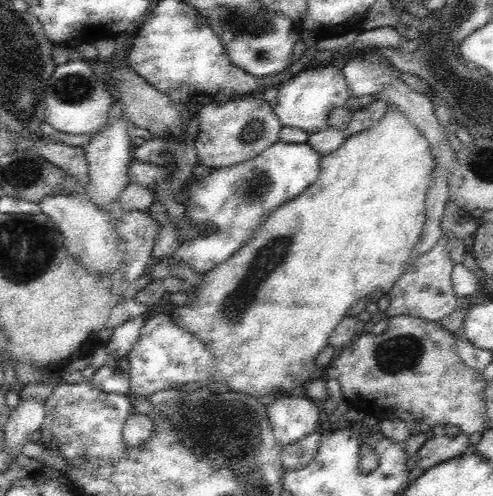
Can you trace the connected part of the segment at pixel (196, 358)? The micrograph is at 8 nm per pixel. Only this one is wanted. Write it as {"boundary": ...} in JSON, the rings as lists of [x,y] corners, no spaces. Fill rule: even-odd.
{"boundary":[[[151,312],[146,317],[138,342],[134,344],[126,359],[130,362],[130,399],[138,396],[149,398],[150,394],[158,393],[158,390],[204,382],[206,378],[213,376],[215,368],[214,358],[204,348],[204,344],[190,331],[174,323],[168,312]]]}

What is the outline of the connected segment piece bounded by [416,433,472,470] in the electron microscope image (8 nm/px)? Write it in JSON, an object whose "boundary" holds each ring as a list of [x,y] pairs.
{"boundary":[[[460,434],[460,436],[433,436],[429,438],[417,452],[416,465],[424,470],[432,468],[439,462],[464,454],[471,450],[471,436]]]}

